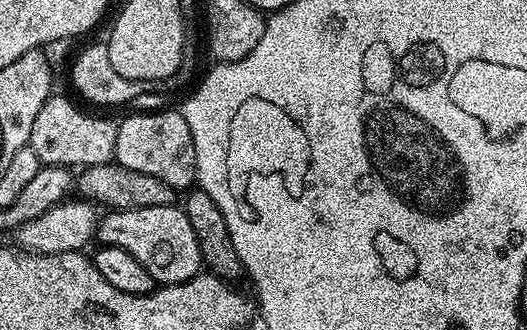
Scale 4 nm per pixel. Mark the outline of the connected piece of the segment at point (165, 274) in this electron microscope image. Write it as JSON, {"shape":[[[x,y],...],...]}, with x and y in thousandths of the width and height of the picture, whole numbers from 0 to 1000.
{"shape":[[[326,618],[203,639],[188,664],[182,727],[194,745],[228,745],[228,758],[243,758],[243,770],[250,770],[250,782],[258,782],[258,794],[307,867],[361,848],[387,812],[372,703],[347,633]]]}

